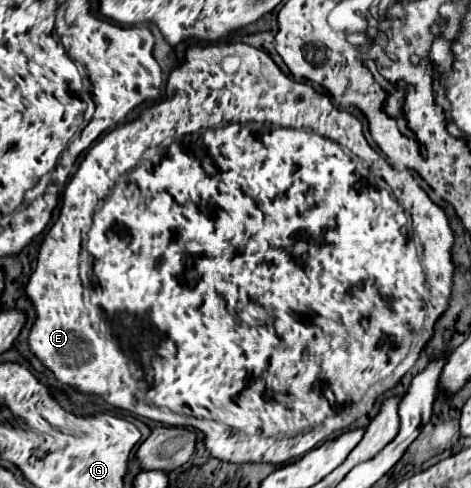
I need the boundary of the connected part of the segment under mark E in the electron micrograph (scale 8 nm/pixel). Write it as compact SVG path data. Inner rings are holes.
M233 42L233 44L207 44L207 46L201 46L201 44L189 44L187 50L185 50L185 58L183 62L171 70L169 74L169 80L167 80L167 90L165 90L165 96L147 106L135 120L131 122L125 122L125 124L119 124L117 128L113 128L109 134L105 134L95 146L89 148L89 152L85 154L85 158L81 160L79 164L79 170L75 172L75 176L71 178L71 182L67 184L63 196L61 196L61 212L59 212L59 218L57 222L53 224L53 228L43 236L43 244L39 248L39 258L37 258L37 268L35 272L31 274L27 286L25 286L25 294L27 298L33 302L33 308L35 308L35 322L31 326L31 332L29 332L29 352L53 374L53 378L63 384L63 386L69 386L73 390L77 390L79 394L85 394L85 396L99 396L103 402L119 408L119 410L125 410L125 412L131 412L133 416L141 416L141 418L149 418L149 420L155 420L155 422L161 422L161 424L167 424L167 426L193 426L193 428L201 431L204 435L205 448L211 452L211 456L219 458L219 460L225 460L225 462L233 462L233 464L243 464L243 462L267 462L267 464L285 464L293 458L301 458L303 454L307 454L309 450L317 448L321 442L327 440L327 436L335 430L343 430L347 428L351 422L355 422L357 418L365 416L371 408L373 408L373 402L375 400L369 400L369 402L361 402L363 396L367 394L367 390L381 380L381 376L387 376L385 378L385 392L391 390L399 380L401 376L417 362L421 350L425 348L425 344L431 340L433 336L433 326L437 319L447 310L449 300L451 298L451 286L453 286L453 270L455 270L455 264L453 264L453 258L451 258L451 248L453 248L453 234L449 232L449 220L445 216L445 212L435 204L431 202L431 198L419 188L419 184L415 182L413 174L411 172L399 172L395 168L391 168L385 158L381 154L377 154L371 146L367 146L367 140L363 136L363 124L361 120L347 112L347 110L339 110L333 106L331 98L327 94L321 94L317 92L311 84L303 84L303 82L295 82L291 78L287 78L279 68L277 64L263 52L263 50L257 50L249 44L243 44L243 42ZM413 222L413 230L415 230L415 242L411 238L409 228ZM89 230L89 236L87 236L87 250L91 252L93 256L93 270L95 270L95 280L101 288L101 296L105 296L105 300L109 300L109 310L99 310L99 316L101 316L101 322L97 322L97 318L93 320L89 316L89 310L85 308L85 302L83 302L83 288L81 288L81 278L79 278L79 254L81 254L81 238L83 238L83 232ZM421 320L423 322L423 330L417 332L413 336L413 328L421 328Z

